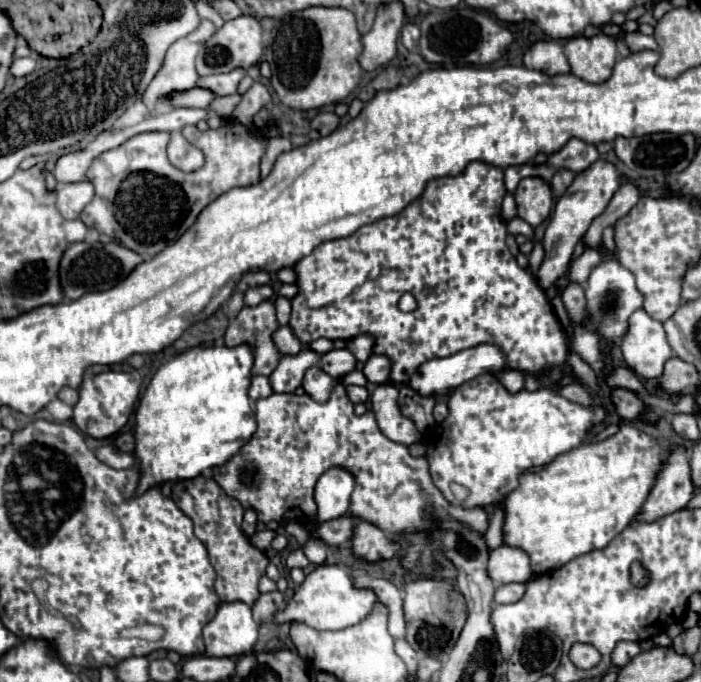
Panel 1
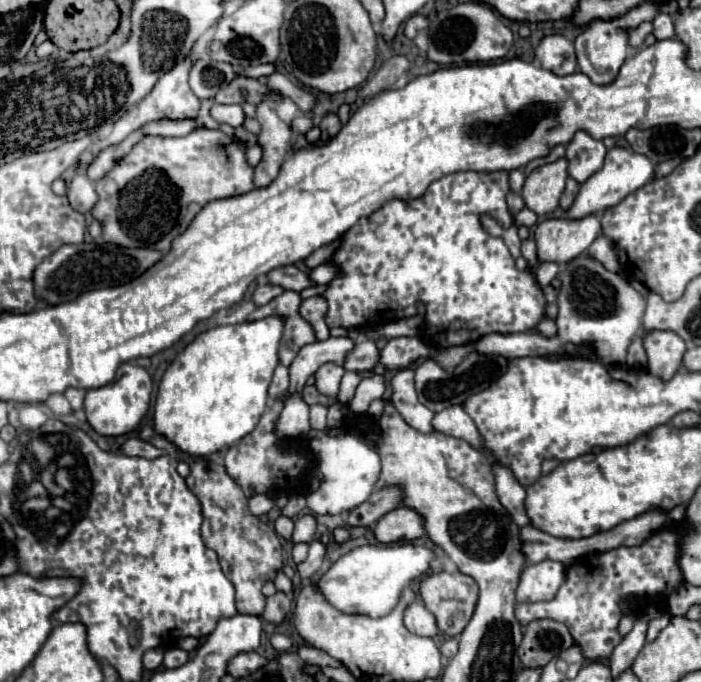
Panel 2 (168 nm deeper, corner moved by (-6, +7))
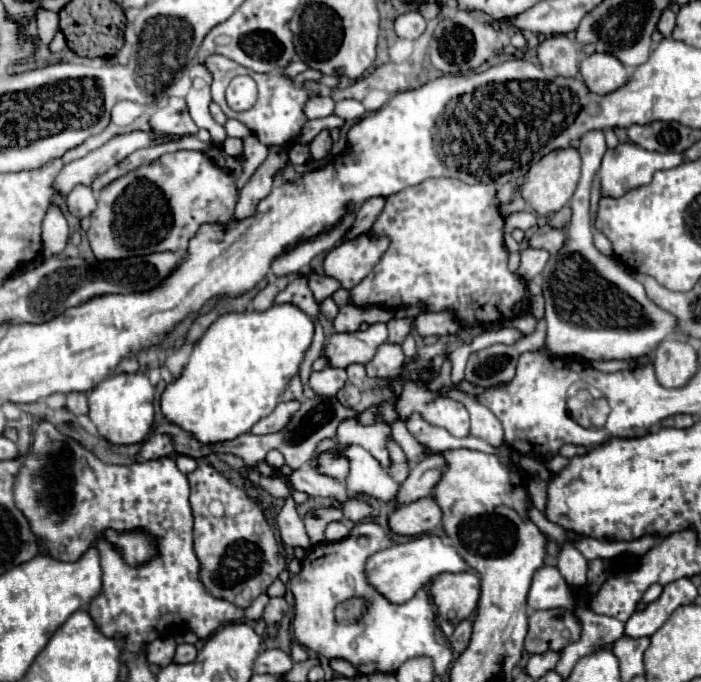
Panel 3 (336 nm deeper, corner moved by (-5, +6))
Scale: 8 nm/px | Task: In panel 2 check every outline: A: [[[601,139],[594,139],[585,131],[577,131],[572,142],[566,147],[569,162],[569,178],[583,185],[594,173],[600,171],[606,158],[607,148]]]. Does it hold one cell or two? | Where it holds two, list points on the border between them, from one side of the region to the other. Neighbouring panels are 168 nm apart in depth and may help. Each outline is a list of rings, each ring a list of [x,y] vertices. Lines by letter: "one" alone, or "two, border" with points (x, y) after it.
A: one

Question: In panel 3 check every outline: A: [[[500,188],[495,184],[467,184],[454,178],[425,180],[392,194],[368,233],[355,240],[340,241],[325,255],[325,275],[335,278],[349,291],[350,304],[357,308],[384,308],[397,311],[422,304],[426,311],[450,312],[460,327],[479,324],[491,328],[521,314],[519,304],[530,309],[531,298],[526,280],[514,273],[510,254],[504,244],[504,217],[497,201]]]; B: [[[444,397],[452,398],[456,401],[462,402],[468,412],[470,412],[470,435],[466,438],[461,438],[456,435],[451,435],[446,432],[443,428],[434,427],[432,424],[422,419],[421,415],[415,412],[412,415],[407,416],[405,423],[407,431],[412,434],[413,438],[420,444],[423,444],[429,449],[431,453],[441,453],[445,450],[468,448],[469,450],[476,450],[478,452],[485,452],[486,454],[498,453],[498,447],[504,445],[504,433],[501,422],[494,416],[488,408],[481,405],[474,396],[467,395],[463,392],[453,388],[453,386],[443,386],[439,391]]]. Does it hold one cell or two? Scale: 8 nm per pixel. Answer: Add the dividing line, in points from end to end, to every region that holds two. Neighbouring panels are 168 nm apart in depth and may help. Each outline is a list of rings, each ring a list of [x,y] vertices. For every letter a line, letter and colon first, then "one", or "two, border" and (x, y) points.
A: two, border (367, 234), (384, 236), (389, 242), (371, 270), (349, 290)
B: two, border (470, 435), (481, 437), (497, 447)

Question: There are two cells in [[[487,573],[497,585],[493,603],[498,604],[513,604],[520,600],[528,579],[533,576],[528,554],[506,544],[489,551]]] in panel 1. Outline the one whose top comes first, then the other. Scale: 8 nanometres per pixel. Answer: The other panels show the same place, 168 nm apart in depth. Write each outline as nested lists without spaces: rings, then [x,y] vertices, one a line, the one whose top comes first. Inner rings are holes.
[[[506,544],[489,551],[487,573],[495,585],[528,583],[533,576],[528,554]]]
[[[510,583],[497,585],[493,594],[493,603],[513,604],[524,595],[526,583]]]

